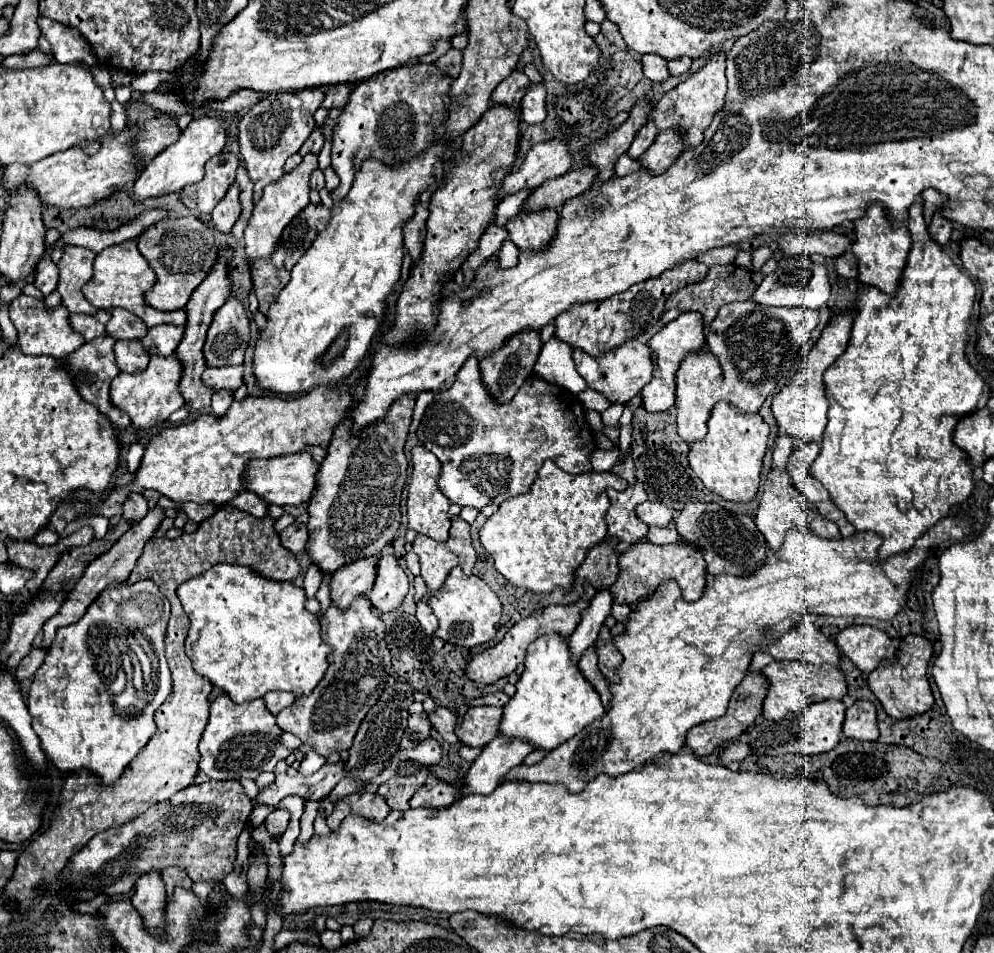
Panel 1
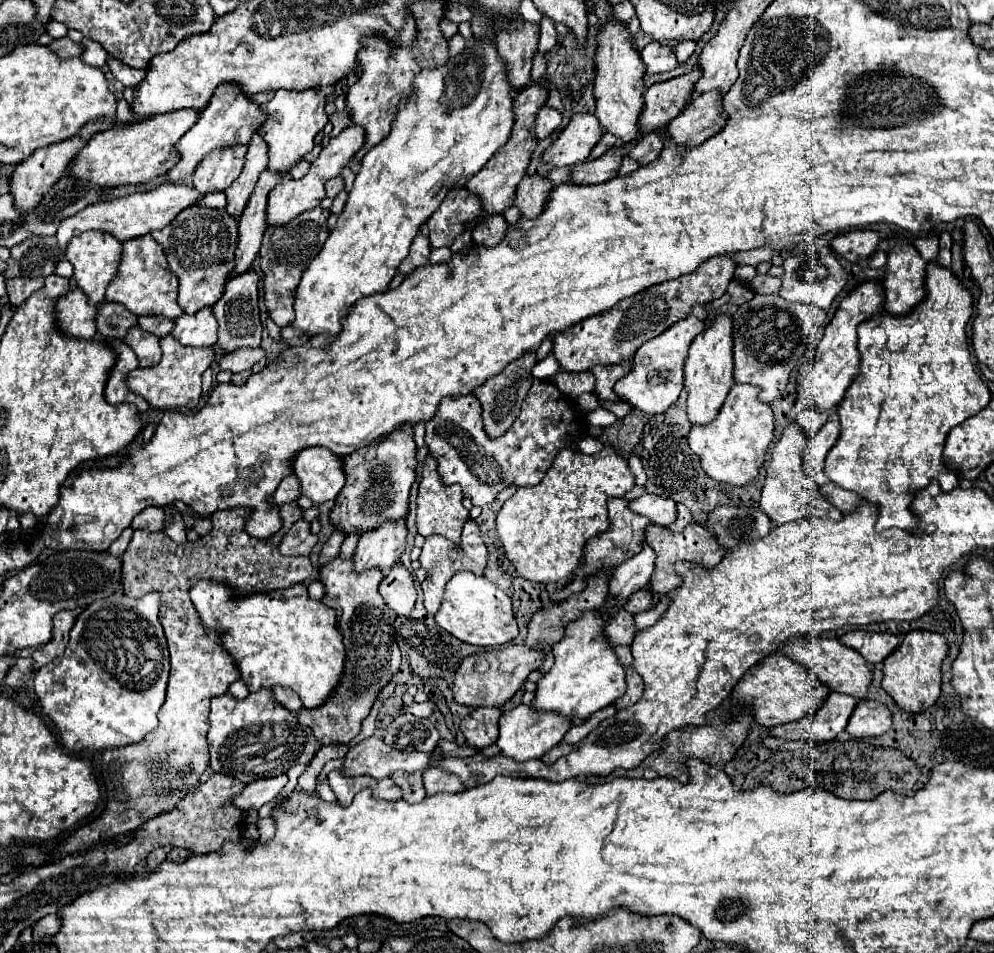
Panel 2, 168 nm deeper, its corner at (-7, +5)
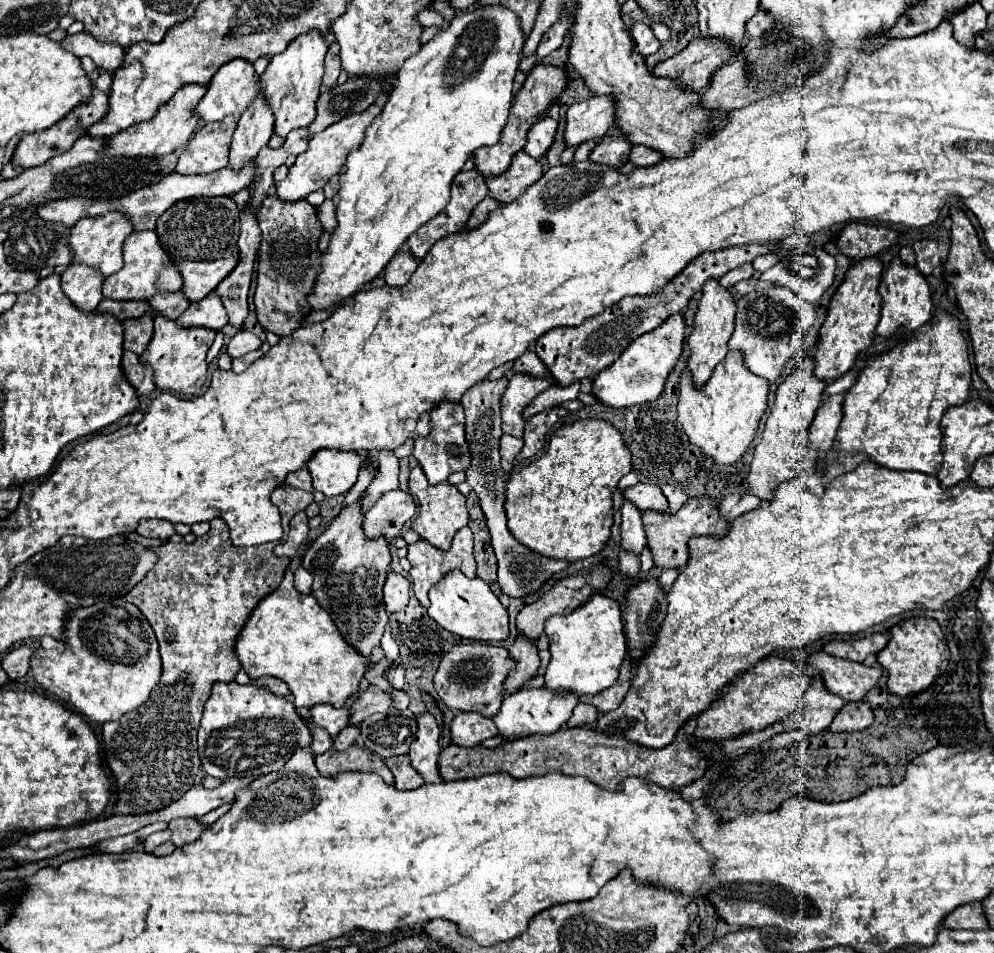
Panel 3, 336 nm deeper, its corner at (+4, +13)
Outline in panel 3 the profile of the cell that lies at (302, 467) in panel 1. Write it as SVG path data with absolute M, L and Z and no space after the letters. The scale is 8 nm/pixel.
M317 451L311 463L307 463L313 477L313 489L325 493L327 497L345 495L357 481L361 461L361 455L355 451Z

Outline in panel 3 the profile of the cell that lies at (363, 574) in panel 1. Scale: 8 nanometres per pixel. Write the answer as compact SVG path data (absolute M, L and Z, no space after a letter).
M401 489L383 493L381 499L365 513L365 535L385 535L391 541L399 535L405 521L409 521L415 515L415 509L417 503L413 501L413 497Z

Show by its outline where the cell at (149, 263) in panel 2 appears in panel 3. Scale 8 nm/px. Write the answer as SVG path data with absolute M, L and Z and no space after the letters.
M135 231L131 239L125 239L123 245L125 265L103 281L103 297L109 299L151 299L157 291L179 291L183 287L183 277L173 265L169 255L159 245L155 231Z

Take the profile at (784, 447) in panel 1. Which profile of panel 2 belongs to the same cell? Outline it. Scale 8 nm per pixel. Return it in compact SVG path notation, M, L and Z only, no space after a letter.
M808 407L808 409L806 409L806 411L802 411L800 415L796 415L794 423L796 423L796 425L800 425L800 429L802 429L804 433L812 435L812 433L816 433L816 431L826 423L826 419L828 419L828 415L818 415L818 411L816 411L816 409Z

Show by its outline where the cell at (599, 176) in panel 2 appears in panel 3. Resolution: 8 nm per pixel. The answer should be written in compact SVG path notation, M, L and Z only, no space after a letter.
M611 127L603 139L597 143L597 147L591 151L591 161L609 165L609 167L623 167L629 161L629 153L633 149L633 143L627 141L619 127Z

